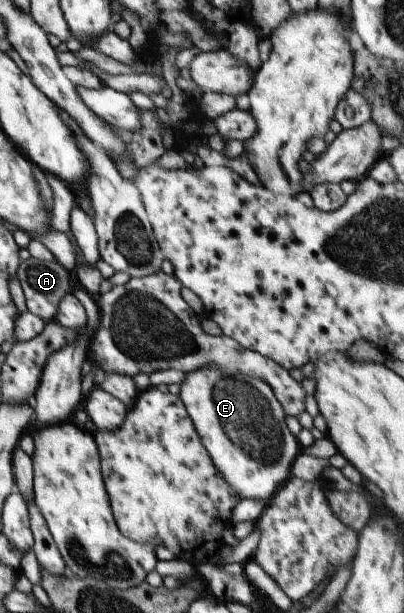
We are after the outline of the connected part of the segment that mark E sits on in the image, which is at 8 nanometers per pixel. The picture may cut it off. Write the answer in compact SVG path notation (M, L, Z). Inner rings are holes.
M206 365L186 374L184 383L180 384L179 397L214 467L232 487L232 493L239 500L261 499L268 504L275 493L290 479L292 465L301 452L299 442L288 430L286 415L272 389L259 378L243 374L230 377L222 369Z

